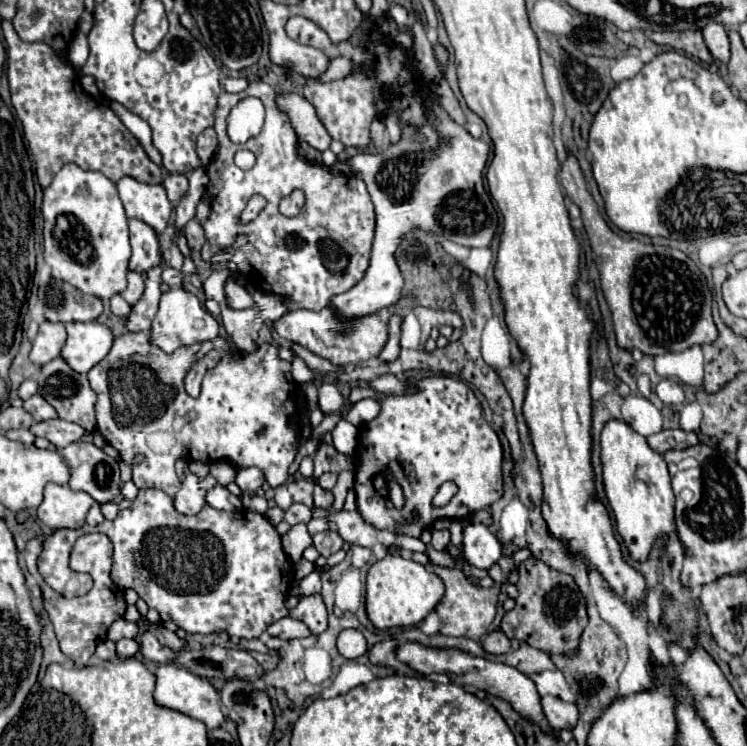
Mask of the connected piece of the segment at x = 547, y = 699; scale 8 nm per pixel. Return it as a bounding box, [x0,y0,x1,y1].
[542,696,578,730]

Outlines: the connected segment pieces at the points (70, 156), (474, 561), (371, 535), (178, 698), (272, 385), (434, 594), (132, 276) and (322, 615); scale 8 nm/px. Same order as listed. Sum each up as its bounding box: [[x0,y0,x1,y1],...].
[[2,20,162,188],[462,524,502,570],[307,510,426,552],[154,664,226,730],[88,332,304,496],[366,554,444,628],[120,272,144,306],[290,594,328,634]]

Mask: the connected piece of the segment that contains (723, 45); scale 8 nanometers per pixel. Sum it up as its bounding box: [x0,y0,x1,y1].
[704,22,730,64]

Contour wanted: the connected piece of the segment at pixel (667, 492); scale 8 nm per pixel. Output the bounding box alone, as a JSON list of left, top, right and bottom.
[600,420,676,560]

